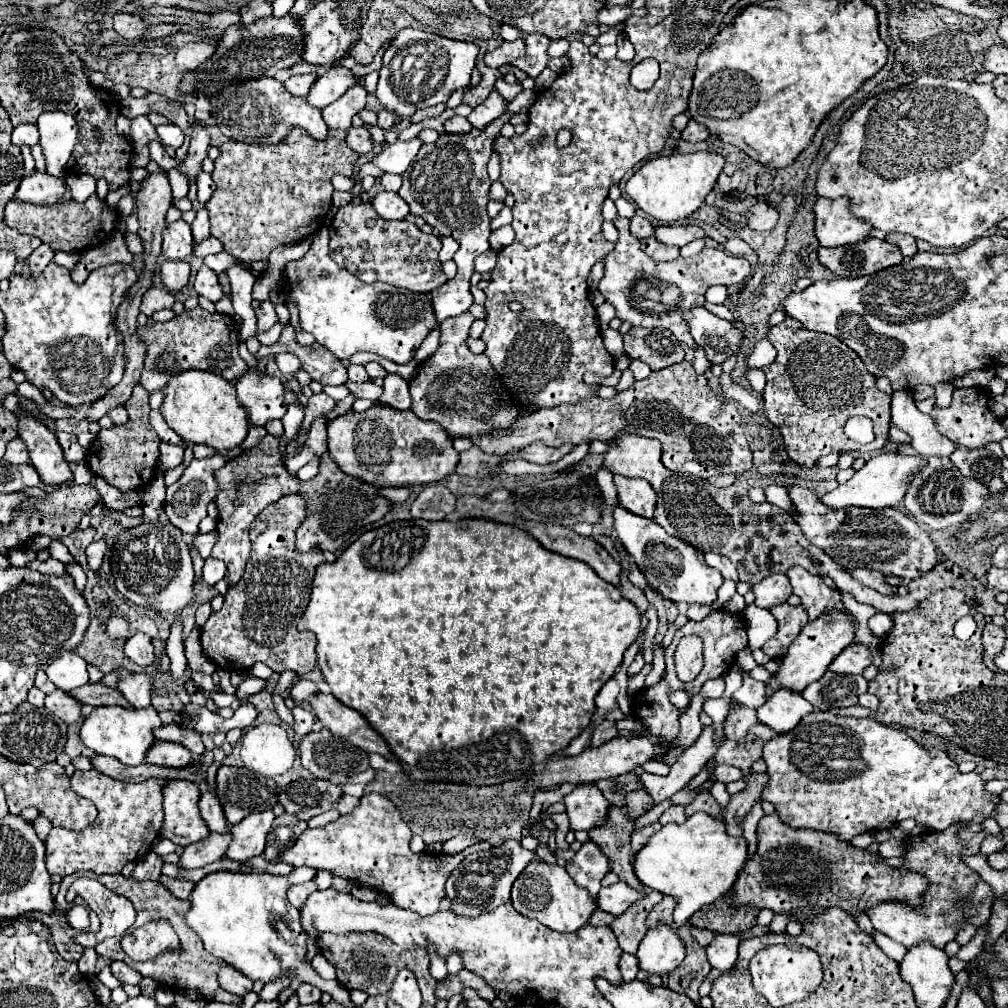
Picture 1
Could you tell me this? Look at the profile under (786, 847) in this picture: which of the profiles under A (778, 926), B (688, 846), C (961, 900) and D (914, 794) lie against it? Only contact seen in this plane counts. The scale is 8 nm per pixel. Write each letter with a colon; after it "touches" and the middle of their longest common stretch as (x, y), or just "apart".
A: touches (784, 911)
B: touches (737, 876)
C: touches (907, 903)
D: touches (811, 830)

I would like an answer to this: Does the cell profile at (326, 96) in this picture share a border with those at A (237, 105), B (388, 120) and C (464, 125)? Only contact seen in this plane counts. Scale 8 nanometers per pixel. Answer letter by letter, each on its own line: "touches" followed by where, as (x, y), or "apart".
A: touches (311, 105)
B: apart
C: apart

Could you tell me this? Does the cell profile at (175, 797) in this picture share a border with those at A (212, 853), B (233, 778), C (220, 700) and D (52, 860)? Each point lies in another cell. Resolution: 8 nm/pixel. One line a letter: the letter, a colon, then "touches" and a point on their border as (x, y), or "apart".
A: touches (197, 841)
B: apart
C: apart
D: touches (162, 807)

